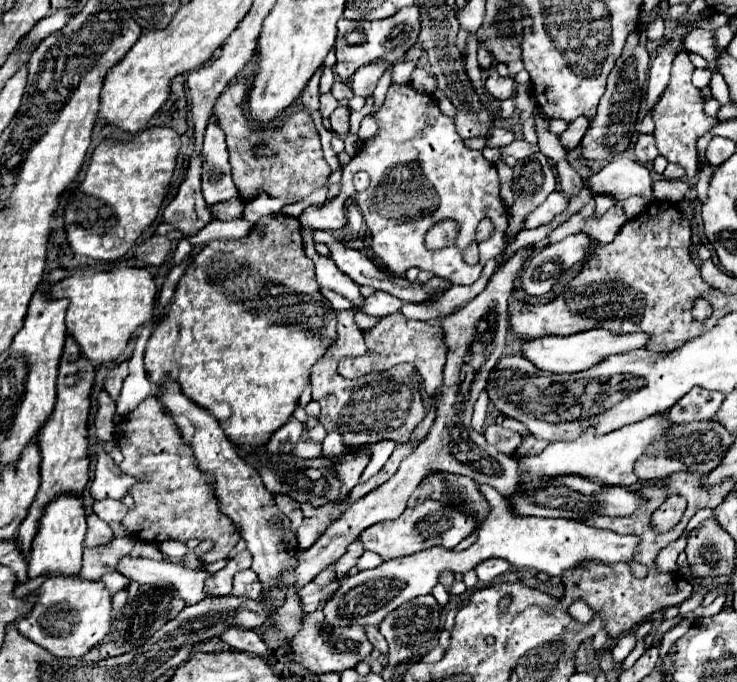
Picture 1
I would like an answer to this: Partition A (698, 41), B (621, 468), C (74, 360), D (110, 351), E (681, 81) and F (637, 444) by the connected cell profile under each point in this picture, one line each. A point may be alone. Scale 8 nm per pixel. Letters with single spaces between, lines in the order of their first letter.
A
B F
C
D
E

